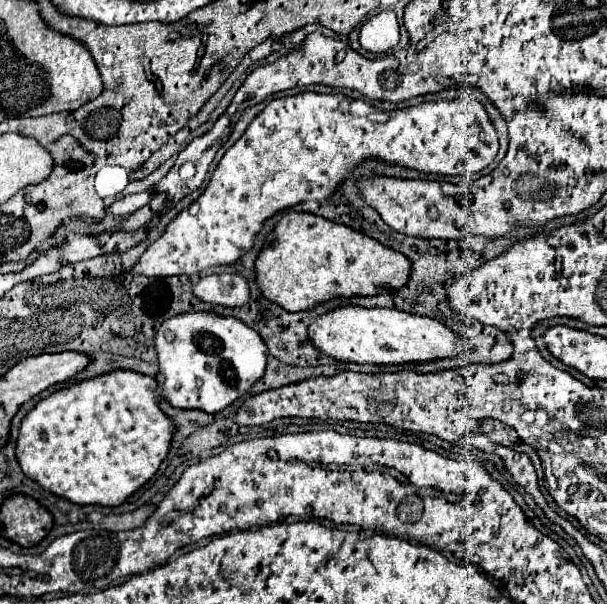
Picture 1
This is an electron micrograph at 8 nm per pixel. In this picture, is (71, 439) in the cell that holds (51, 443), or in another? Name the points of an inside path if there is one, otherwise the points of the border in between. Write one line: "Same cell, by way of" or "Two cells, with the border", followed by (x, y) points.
Same cell, by way of (61, 439)

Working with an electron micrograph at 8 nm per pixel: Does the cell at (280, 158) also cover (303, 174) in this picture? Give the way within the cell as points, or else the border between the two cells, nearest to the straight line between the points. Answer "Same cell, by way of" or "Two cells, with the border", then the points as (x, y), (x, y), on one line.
Same cell, by way of (290, 168)

